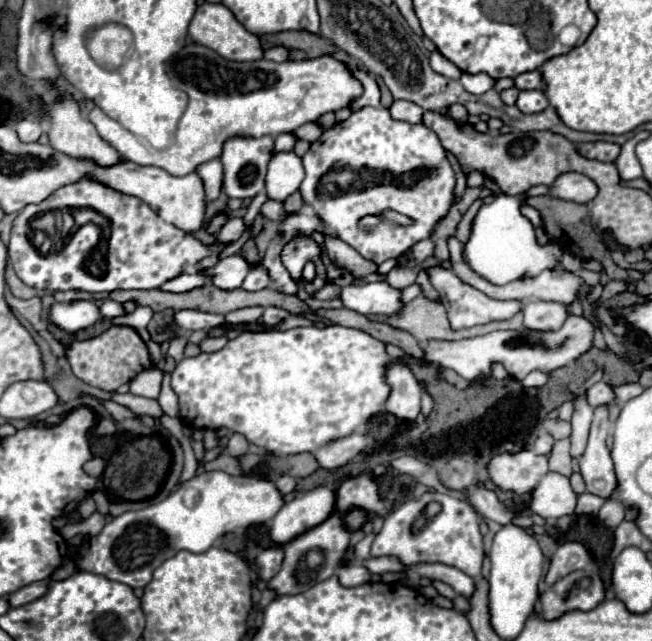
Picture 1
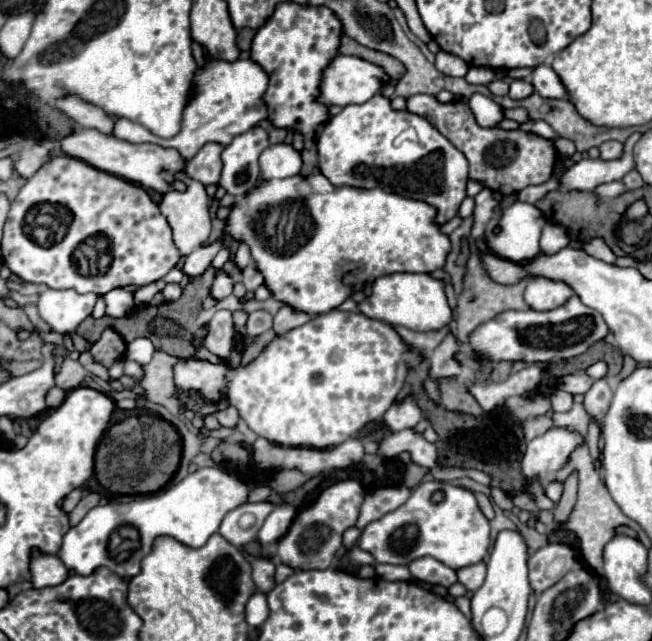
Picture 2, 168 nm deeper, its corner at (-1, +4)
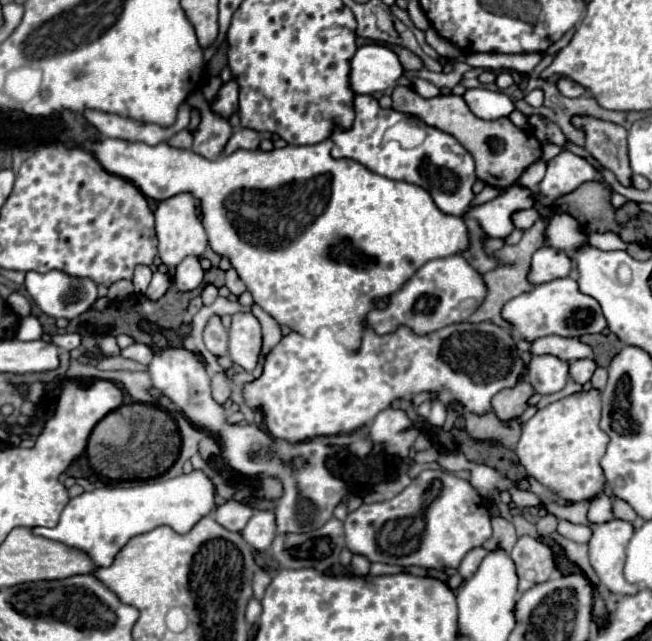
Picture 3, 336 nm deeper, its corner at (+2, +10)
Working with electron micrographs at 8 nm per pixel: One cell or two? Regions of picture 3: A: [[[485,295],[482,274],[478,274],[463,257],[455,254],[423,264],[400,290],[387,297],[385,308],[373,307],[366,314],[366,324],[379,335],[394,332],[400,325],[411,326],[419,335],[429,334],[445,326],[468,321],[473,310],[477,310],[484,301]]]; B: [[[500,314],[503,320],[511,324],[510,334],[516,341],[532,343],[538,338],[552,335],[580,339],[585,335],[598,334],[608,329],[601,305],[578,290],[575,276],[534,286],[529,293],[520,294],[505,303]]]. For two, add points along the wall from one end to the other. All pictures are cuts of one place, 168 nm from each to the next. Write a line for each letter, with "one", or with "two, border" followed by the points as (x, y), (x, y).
A: one
B: one

